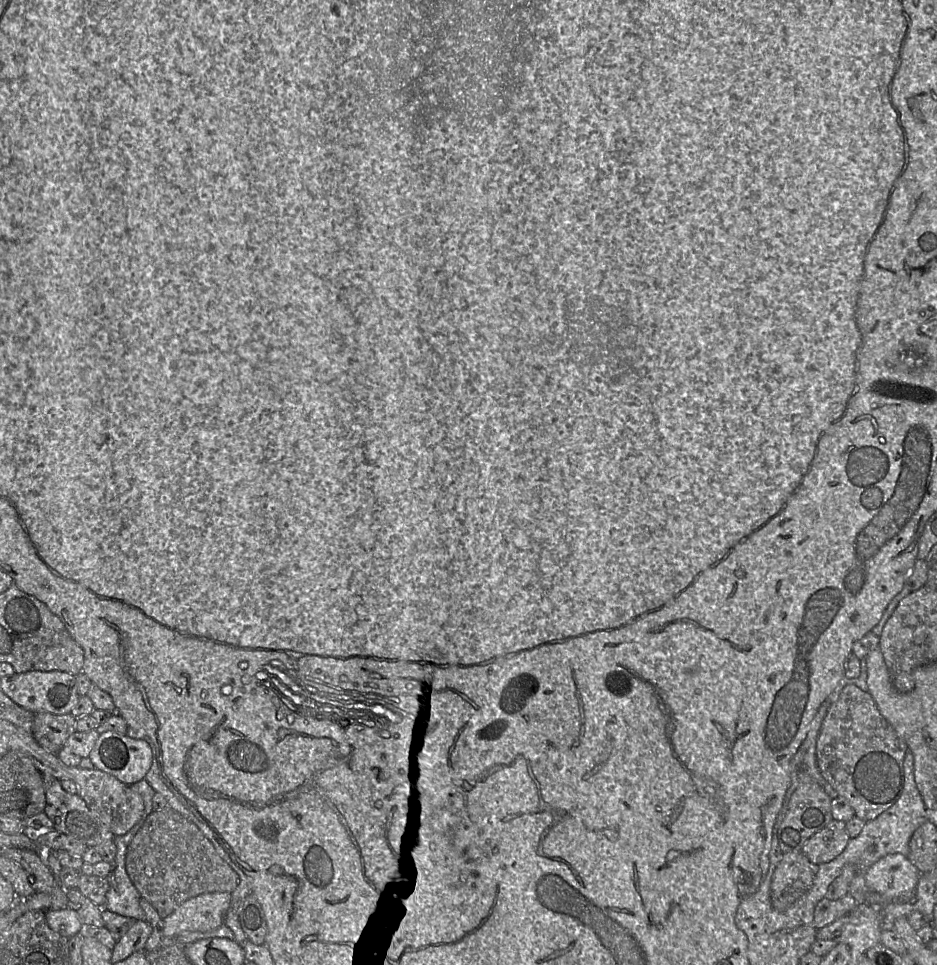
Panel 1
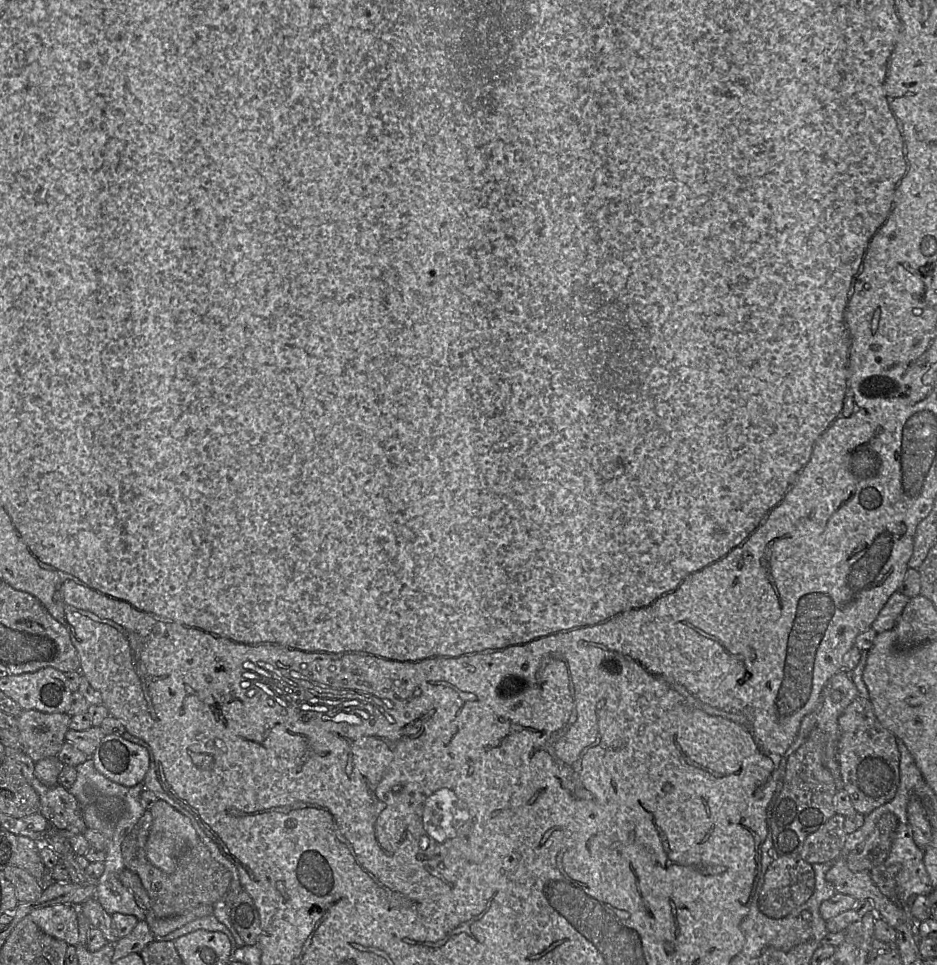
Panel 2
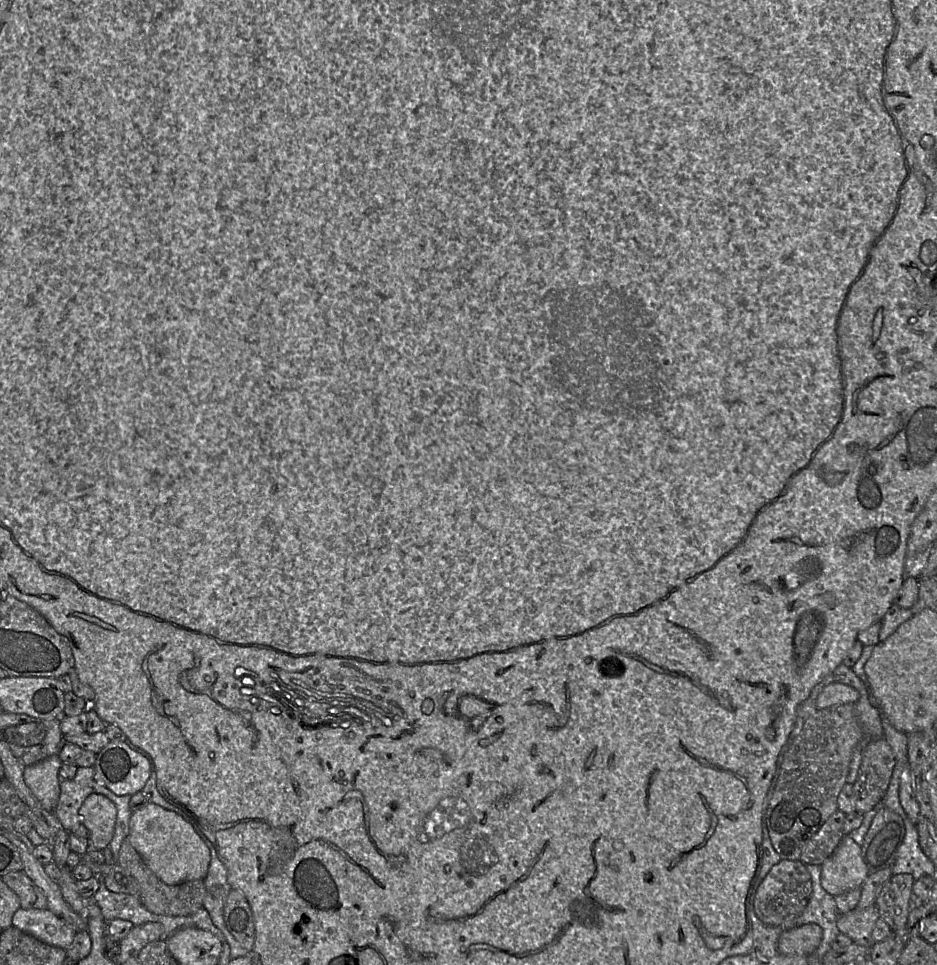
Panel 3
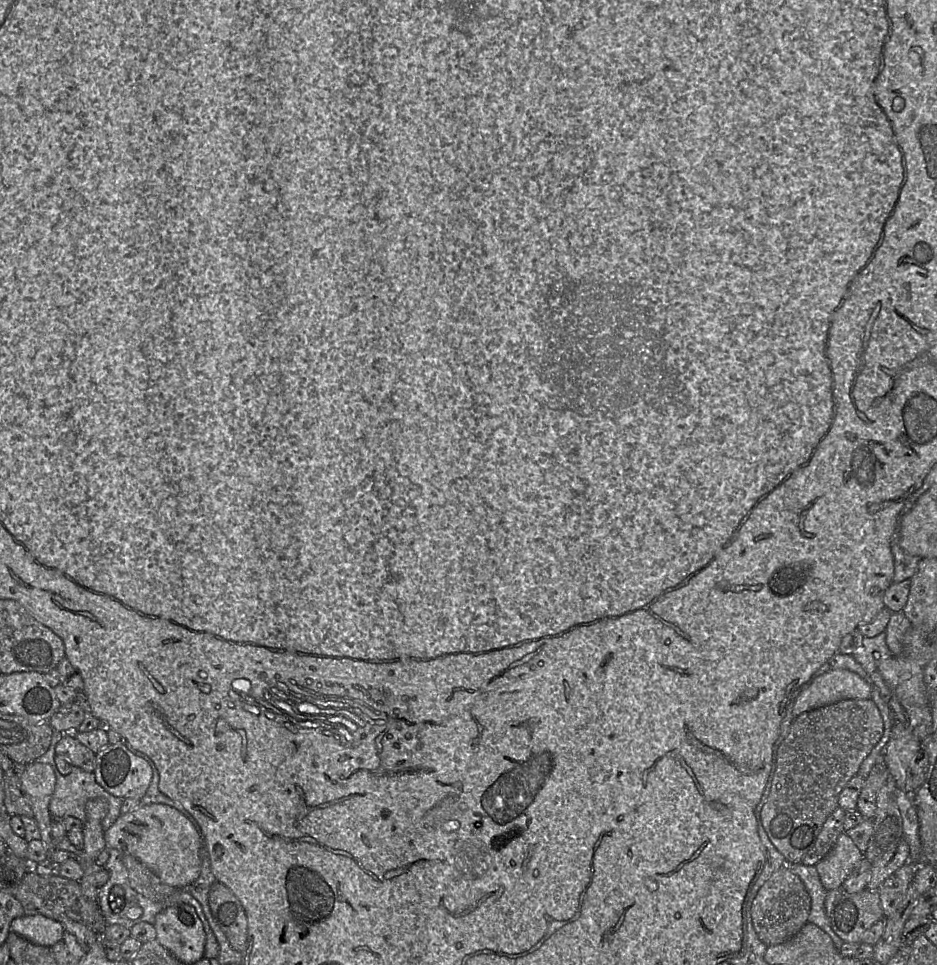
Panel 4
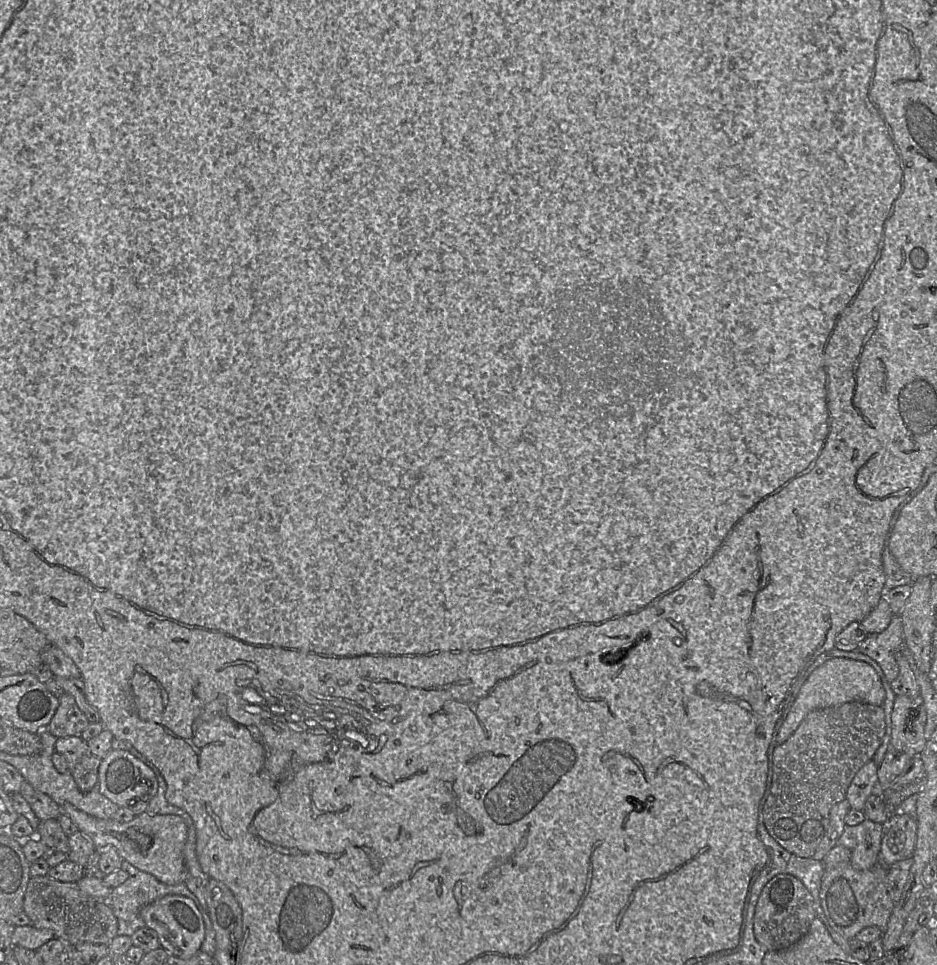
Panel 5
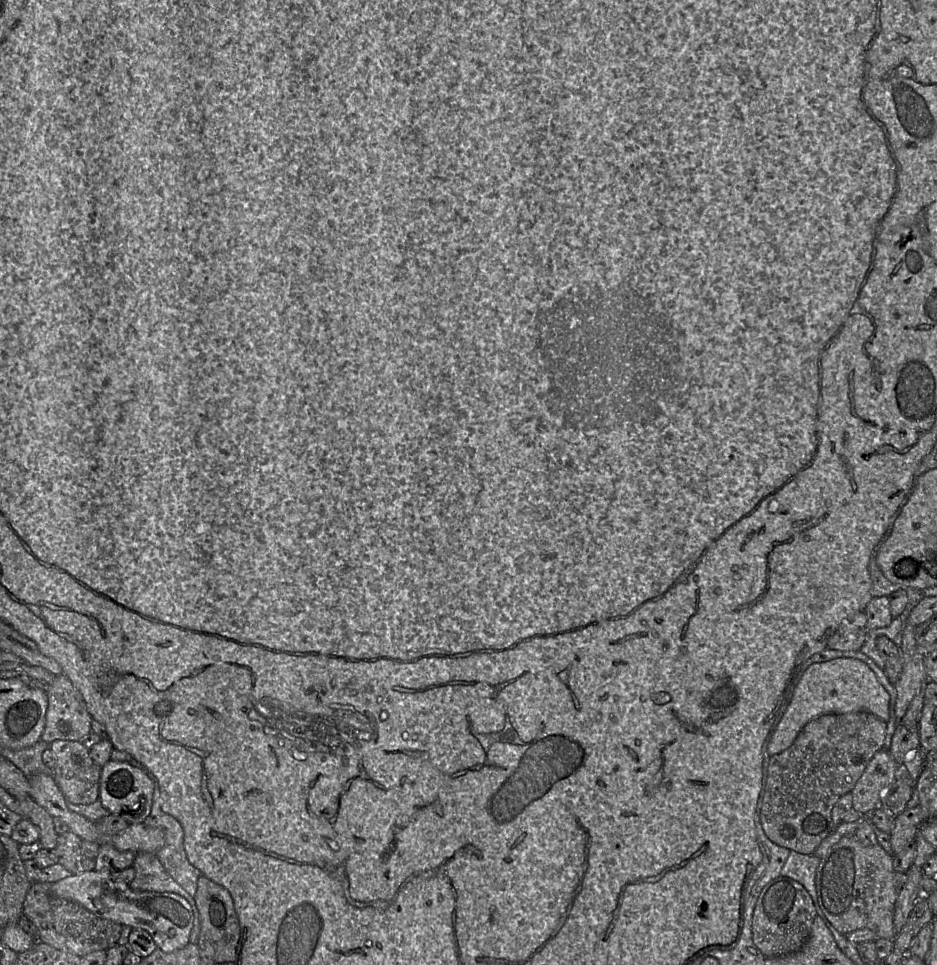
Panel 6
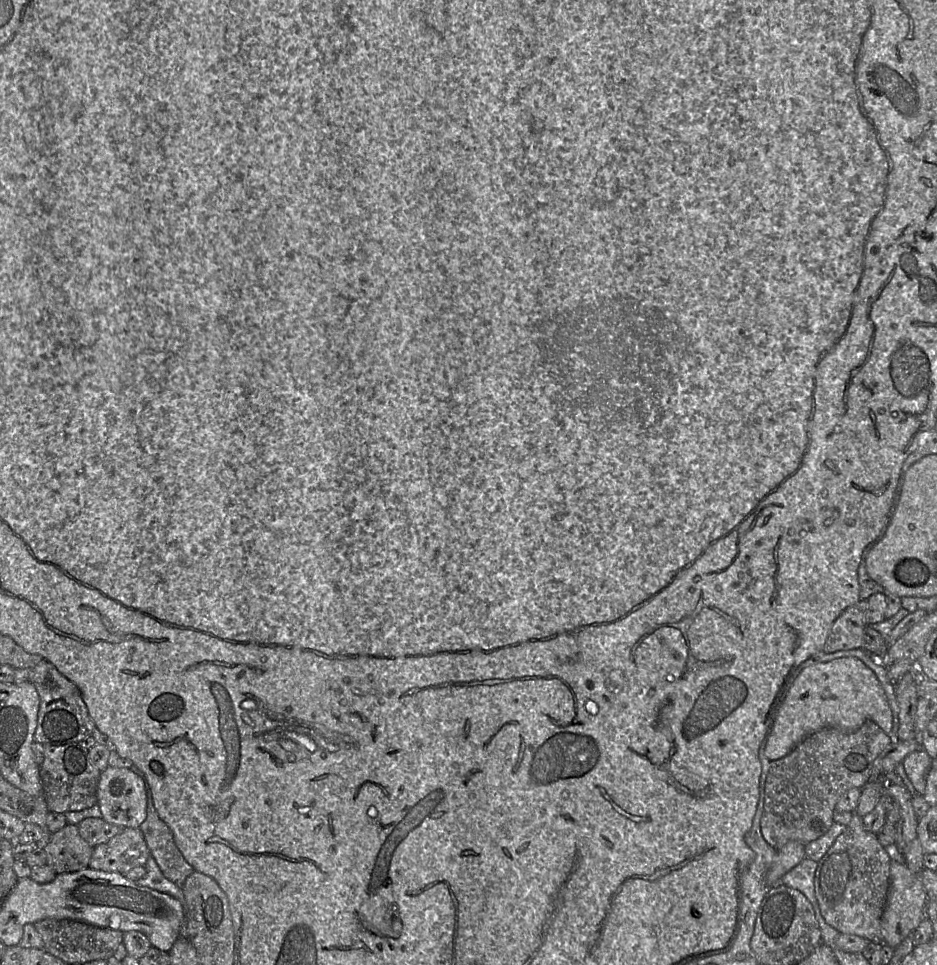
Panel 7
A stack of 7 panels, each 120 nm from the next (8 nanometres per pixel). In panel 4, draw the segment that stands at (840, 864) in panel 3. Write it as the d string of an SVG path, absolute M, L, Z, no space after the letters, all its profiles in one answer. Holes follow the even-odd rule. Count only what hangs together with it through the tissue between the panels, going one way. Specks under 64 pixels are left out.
M842 832L831 851L815 866L824 889L840 888L859 867L863 857L851 838Z

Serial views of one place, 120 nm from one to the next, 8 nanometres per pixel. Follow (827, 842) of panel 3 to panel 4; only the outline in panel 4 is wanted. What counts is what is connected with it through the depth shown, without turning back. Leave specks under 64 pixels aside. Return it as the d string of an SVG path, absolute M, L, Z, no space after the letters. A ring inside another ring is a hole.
M838 807L825 821L814 846L806 853L801 863L816 866L833 848L838 837L844 832L846 811Z

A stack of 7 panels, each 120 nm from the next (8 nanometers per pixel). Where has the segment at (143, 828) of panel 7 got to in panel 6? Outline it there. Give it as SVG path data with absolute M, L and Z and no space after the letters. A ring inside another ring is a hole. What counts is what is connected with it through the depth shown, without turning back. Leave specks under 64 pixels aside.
M158 781L154 782L153 801L150 814L143 823L149 827L161 828L165 834L163 847L155 854L166 872L192 897L197 890L201 872L191 865L183 844L183 828L179 821L161 809Z

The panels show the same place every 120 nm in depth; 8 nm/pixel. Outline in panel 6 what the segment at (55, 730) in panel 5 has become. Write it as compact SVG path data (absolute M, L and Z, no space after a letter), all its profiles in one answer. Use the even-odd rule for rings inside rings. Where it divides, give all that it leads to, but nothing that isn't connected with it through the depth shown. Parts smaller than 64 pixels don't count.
M56 675L45 693L48 707L42 740L80 741L92 731L92 717L83 697L66 675Z

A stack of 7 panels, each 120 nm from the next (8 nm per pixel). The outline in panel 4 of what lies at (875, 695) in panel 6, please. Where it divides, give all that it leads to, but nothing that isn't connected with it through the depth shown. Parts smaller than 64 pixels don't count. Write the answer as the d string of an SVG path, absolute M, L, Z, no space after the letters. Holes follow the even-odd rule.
M834 669L814 676L793 701L793 718L842 700L870 699L872 685L855 672Z

